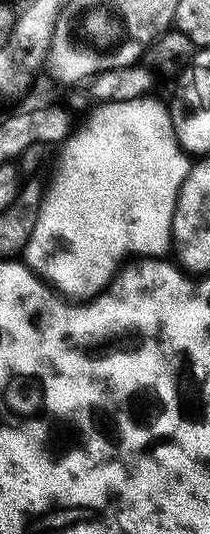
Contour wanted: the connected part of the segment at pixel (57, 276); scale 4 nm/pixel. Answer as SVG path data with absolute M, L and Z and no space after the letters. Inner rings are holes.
M145 96L138 100L126 100L125 102L105 101L88 118L88 123L84 127L77 129L68 135L66 141L59 147L60 163L56 166L56 175L52 178L52 183L43 191L40 211L38 212L37 222L30 232L30 238L22 251L23 261L28 269L39 274L49 286L55 288L61 295L67 296L72 300L91 300L107 287L108 283L116 277L121 269L123 260L127 254L140 254L141 259L156 260L173 249L172 244L172 217L176 201L180 195L182 184L186 180L190 169L190 158L179 140L176 139L176 129L172 123L172 114L156 96Z

